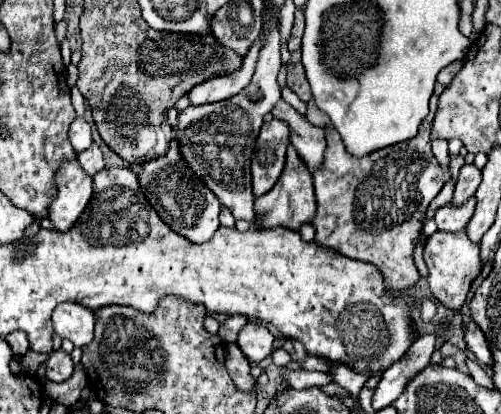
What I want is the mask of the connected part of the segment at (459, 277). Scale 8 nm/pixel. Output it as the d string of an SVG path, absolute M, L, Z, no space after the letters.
M436 231L432 237L428 237L426 247L424 247L424 261L426 267L430 269L428 285L434 293L434 297L446 305L446 309L458 311L466 295L474 283L474 279L480 275L482 269L482 259L480 259L480 245L472 243L466 235L466 231L456 231L456 233L446 233L446 231Z

